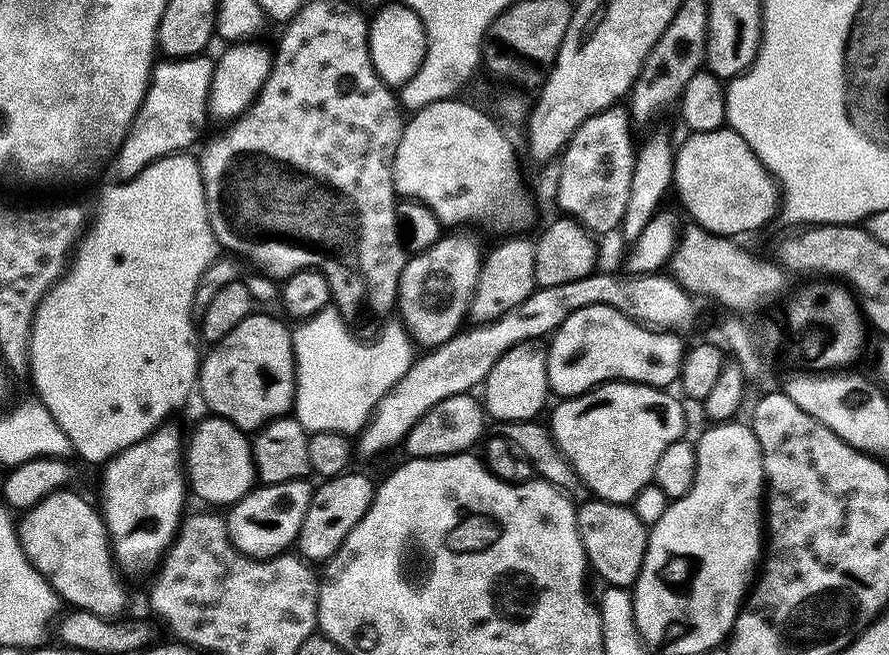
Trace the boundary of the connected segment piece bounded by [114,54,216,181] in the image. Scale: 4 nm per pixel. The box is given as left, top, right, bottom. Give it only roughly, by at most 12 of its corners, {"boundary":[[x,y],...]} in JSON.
{"boundary":[[201,54],[153,67],[121,181],[187,153],[210,123],[215,63]]}

